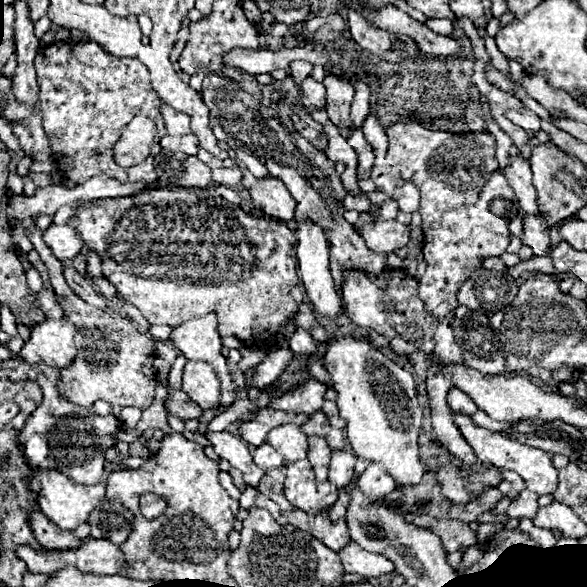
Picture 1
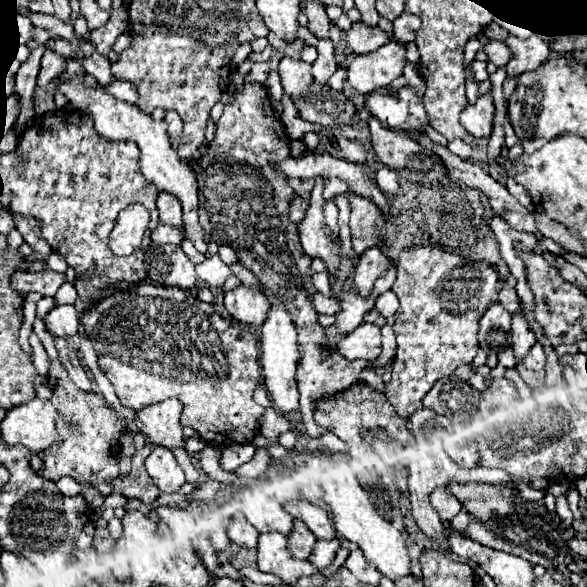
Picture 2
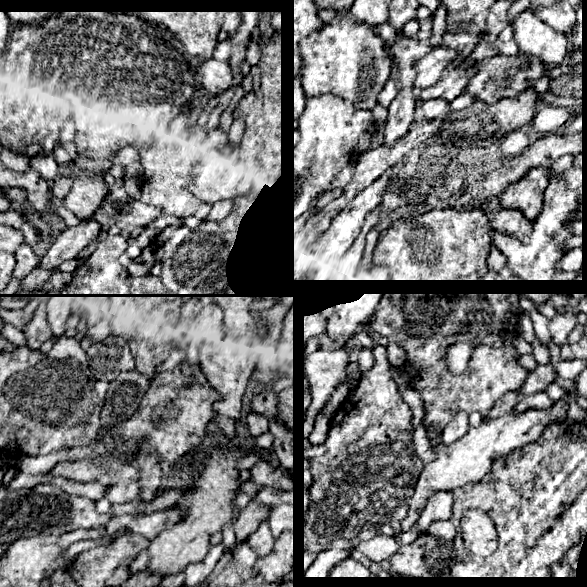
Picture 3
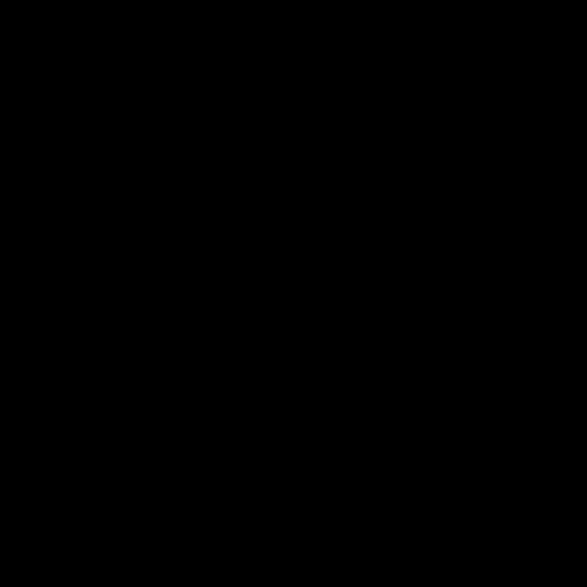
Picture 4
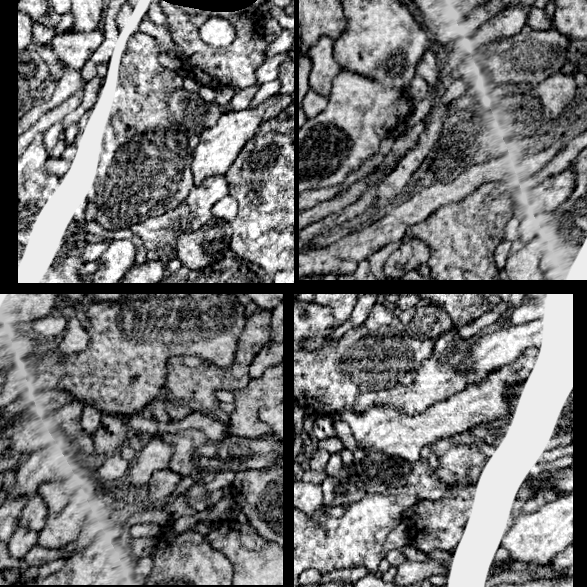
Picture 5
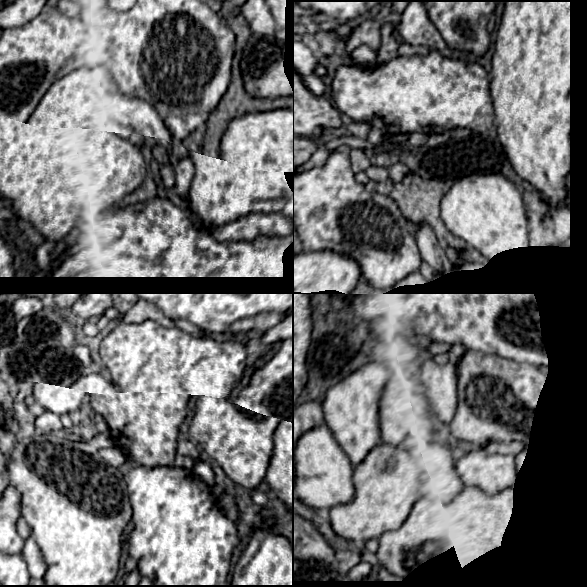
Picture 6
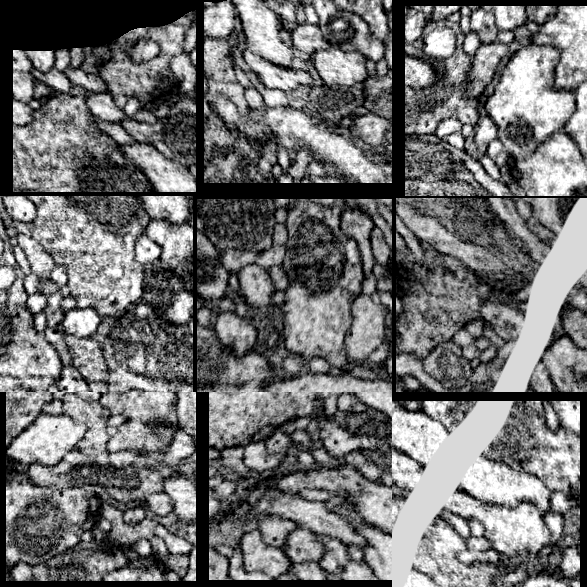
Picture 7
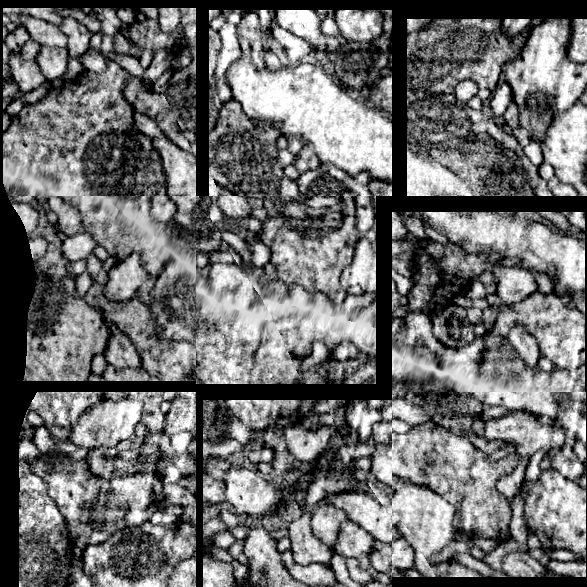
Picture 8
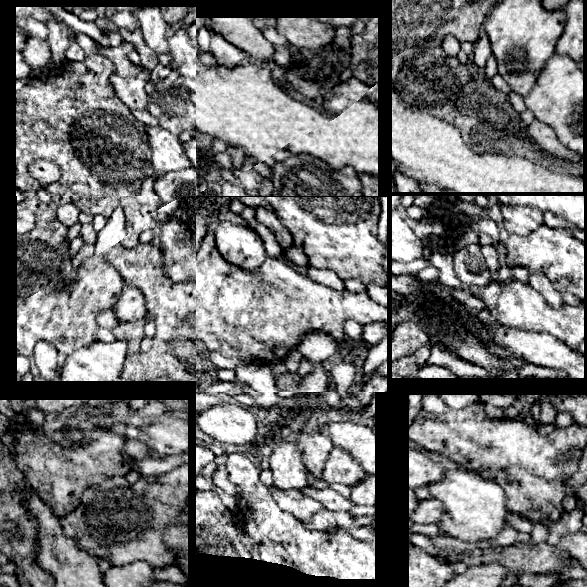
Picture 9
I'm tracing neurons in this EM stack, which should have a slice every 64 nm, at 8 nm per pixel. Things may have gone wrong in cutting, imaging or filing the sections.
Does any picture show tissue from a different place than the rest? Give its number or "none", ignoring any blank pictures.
6

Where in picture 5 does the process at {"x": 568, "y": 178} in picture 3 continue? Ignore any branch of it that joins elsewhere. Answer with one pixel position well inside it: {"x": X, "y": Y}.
{"x": 57, "y": 167}

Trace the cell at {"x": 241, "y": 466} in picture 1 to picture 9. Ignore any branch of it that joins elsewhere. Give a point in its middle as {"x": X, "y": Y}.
{"x": 173, "y": 436}

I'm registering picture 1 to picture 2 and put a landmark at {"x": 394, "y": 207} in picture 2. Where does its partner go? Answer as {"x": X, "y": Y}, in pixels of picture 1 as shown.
{"x": 376, "y": 90}

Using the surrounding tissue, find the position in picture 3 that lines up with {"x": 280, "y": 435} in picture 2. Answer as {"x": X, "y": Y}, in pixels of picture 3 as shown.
{"x": 265, "y": 420}

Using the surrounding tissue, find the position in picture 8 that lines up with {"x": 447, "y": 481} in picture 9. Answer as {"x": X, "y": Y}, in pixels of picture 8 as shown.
{"x": 406, "y": 499}

